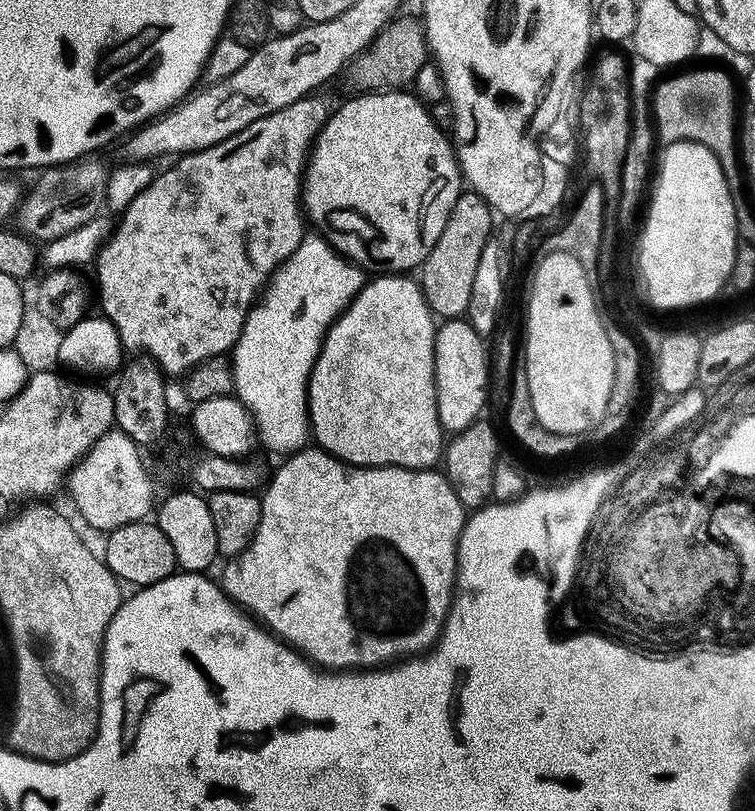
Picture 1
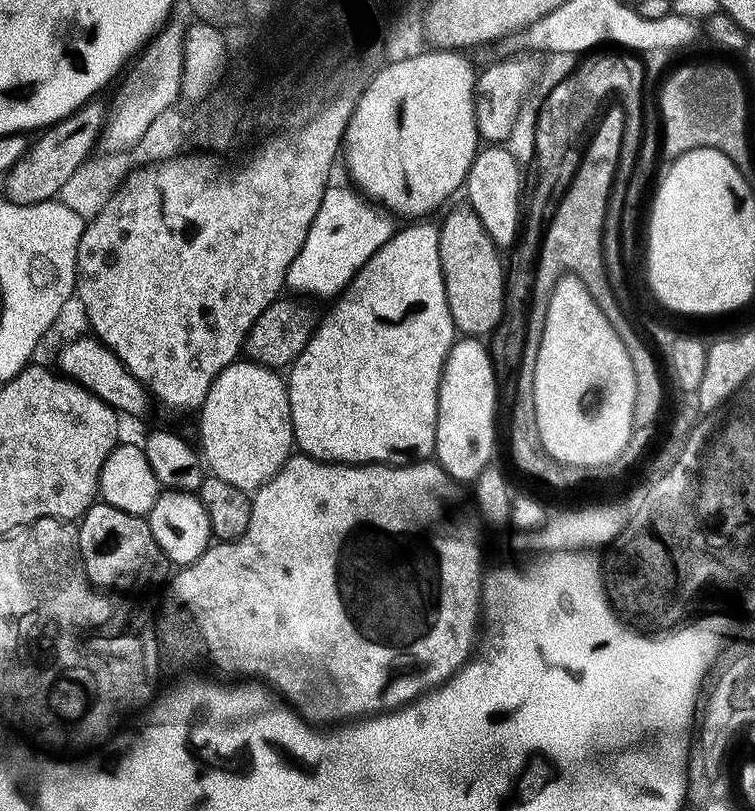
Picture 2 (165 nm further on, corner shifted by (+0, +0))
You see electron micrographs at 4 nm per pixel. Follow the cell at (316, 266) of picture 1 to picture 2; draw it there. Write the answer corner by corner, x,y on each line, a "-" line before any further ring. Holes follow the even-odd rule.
332,186
324,193
322,206
306,234
306,242
302,242
302,250
298,250
288,271
289,289
304,296
335,297
343,293
355,281
365,262
392,236
388,232
392,216
348,188

